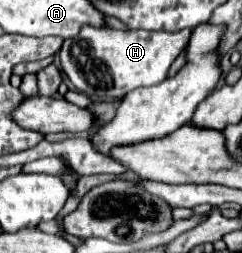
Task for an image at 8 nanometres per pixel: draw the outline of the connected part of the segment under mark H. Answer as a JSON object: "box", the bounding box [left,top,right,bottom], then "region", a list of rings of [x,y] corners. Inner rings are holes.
{"box":[59,27,189,101],"region":[[[83,27],[77,37],[65,39],[59,59],[61,59],[61,69],[67,73],[71,83],[75,85],[77,91],[85,93],[91,99],[99,101],[113,101],[125,97],[129,91],[137,87],[147,87],[147,85],[157,85],[167,77],[167,71],[171,63],[181,55],[181,51],[189,43],[189,29],[181,29],[175,33],[165,33],[165,31],[119,31],[111,27]]]}

